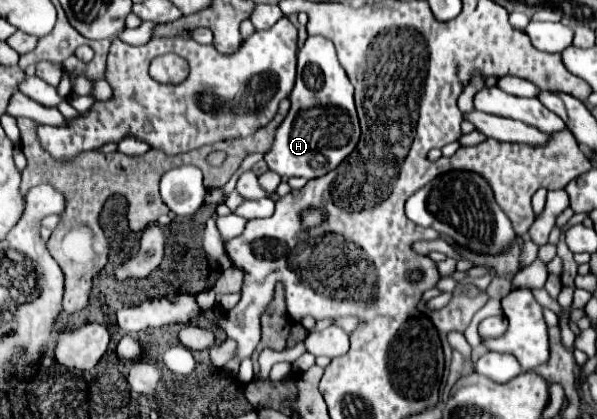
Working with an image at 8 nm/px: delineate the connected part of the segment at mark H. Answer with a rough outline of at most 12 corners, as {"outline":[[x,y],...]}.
{"outline":[[331,40],[299,50],[291,110],[265,154],[319,178],[357,146],[353,86]]}

